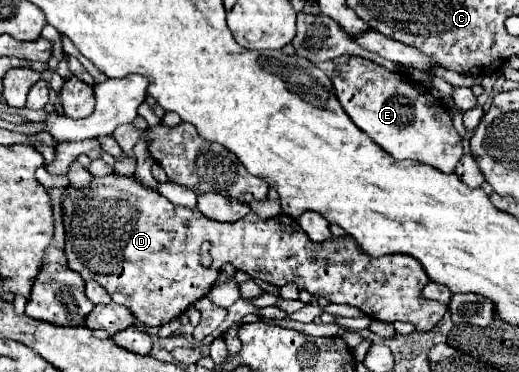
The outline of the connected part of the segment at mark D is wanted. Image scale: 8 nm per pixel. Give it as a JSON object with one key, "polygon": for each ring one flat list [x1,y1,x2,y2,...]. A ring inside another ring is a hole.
{"polygon":[[110,174,102,178,92,178,88,186,74,188,66,186,62,196,62,222,66,230,66,260,68,268,78,272,86,282,94,280,106,288,110,298,116,304,126,306,138,324,144,326,164,326,170,320,178,318,188,306,196,300,204,298,214,286,220,268,224,264,232,264,236,270,250,274,256,280,264,280,278,288,294,282,298,290,306,290,312,296,328,298,334,304,350,304,360,312,374,320,382,322,412,322,416,330,432,330,440,318,446,314,444,304,436,300,424,300,420,296,422,288,430,282,424,274,422,266,418,266,416,258,394,254,384,258,368,258,352,238,332,238,332,242,312,244,308,242,304,230,298,226,294,218,284,214,262,220,254,212,246,214,238,222,222,224,210,218,204,218,196,208,184,208,168,202,156,190,142,186,134,176],[202,242,210,242,212,266,200,266,200,246]]}

